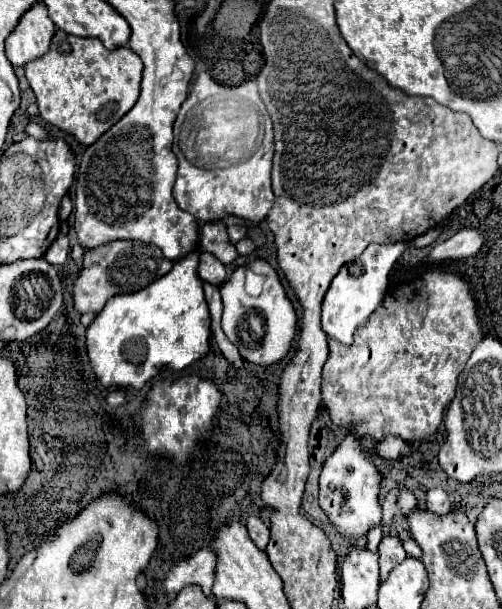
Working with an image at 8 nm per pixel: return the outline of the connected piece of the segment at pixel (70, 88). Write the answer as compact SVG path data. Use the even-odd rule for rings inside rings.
M57 30L49 52L27 64L25 74L37 96L41 118L89 146L137 102L143 62L129 46L107 50L99 38L79 38Z

